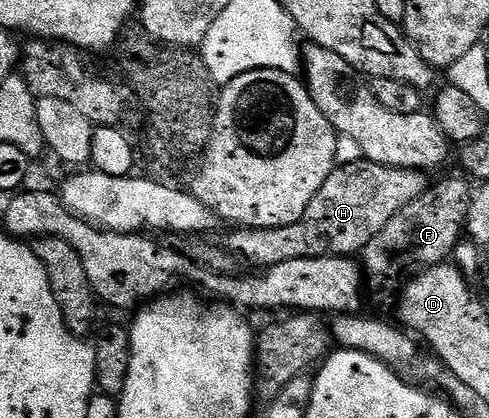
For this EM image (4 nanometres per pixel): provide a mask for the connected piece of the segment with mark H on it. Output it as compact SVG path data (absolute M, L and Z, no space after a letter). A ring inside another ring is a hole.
M365 160L339 165L328 176L328 180L324 180L324 188L320 188L320 192L312 196L312 204L308 204L304 216L300 216L296 224L288 224L284 228L272 228L271 230L231 229L231 234L226 238L227 247L225 246L225 249L235 259L243 258L244 261L258 266L254 268L275 266L284 260L296 260L297 258L344 258L361 255L362 249L376 236L380 236L380 228L384 228L384 224L388 224L388 220L396 216L396 212L408 208L408 204L412 204L416 196L426 191L428 185L426 178L427 175L420 170L392 168Z

